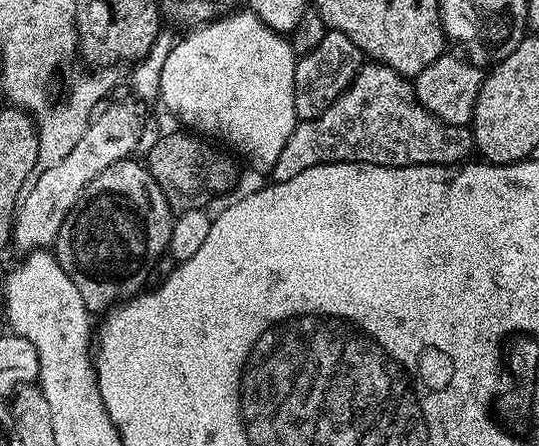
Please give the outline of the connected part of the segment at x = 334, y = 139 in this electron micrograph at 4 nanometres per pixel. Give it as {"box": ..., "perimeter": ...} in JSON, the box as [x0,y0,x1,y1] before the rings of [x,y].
{"box":[269,63,475,182],"perimeter":[[[367,63],[360,68],[351,85],[335,100],[327,110],[312,121],[299,121],[289,143],[285,143],[277,163],[273,163],[269,174],[272,182],[288,181],[293,175],[301,175],[314,165],[328,161],[360,161],[370,165],[385,167],[405,167],[406,165],[457,165],[468,160],[475,149],[475,140],[466,125],[450,125],[435,117],[417,99],[414,84],[387,65]]]}

